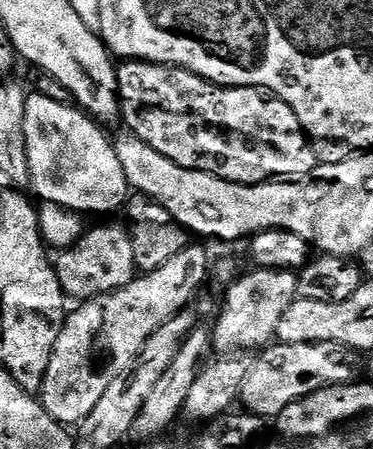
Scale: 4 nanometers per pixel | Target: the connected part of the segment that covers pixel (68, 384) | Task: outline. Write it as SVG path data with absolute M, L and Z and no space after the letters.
M193 242L155 272L142 273L122 289L88 298L78 305L79 308L74 311L72 309L66 315L63 331L55 342L55 350L51 354L51 361L39 391L39 401L46 413L64 426L80 425L81 421L91 414L108 385L119 376L119 373L129 369L150 336L171 316L191 304L191 298L202 286L208 274L211 274L209 254L205 247Z

